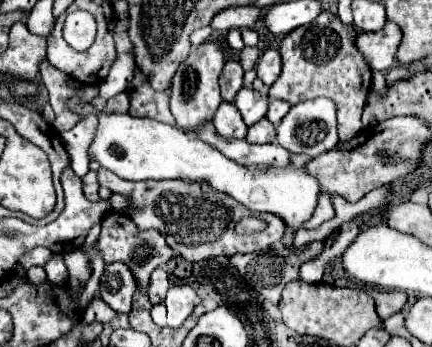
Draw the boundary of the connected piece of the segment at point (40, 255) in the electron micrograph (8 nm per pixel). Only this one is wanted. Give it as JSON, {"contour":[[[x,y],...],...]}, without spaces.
{"contour":[[[36,247],[36,249],[26,251],[26,253],[20,257],[20,265],[22,265],[24,269],[28,269],[28,267],[32,267],[32,265],[44,265],[44,263],[48,261],[48,257],[50,257],[50,249],[46,249],[46,247]]]}

